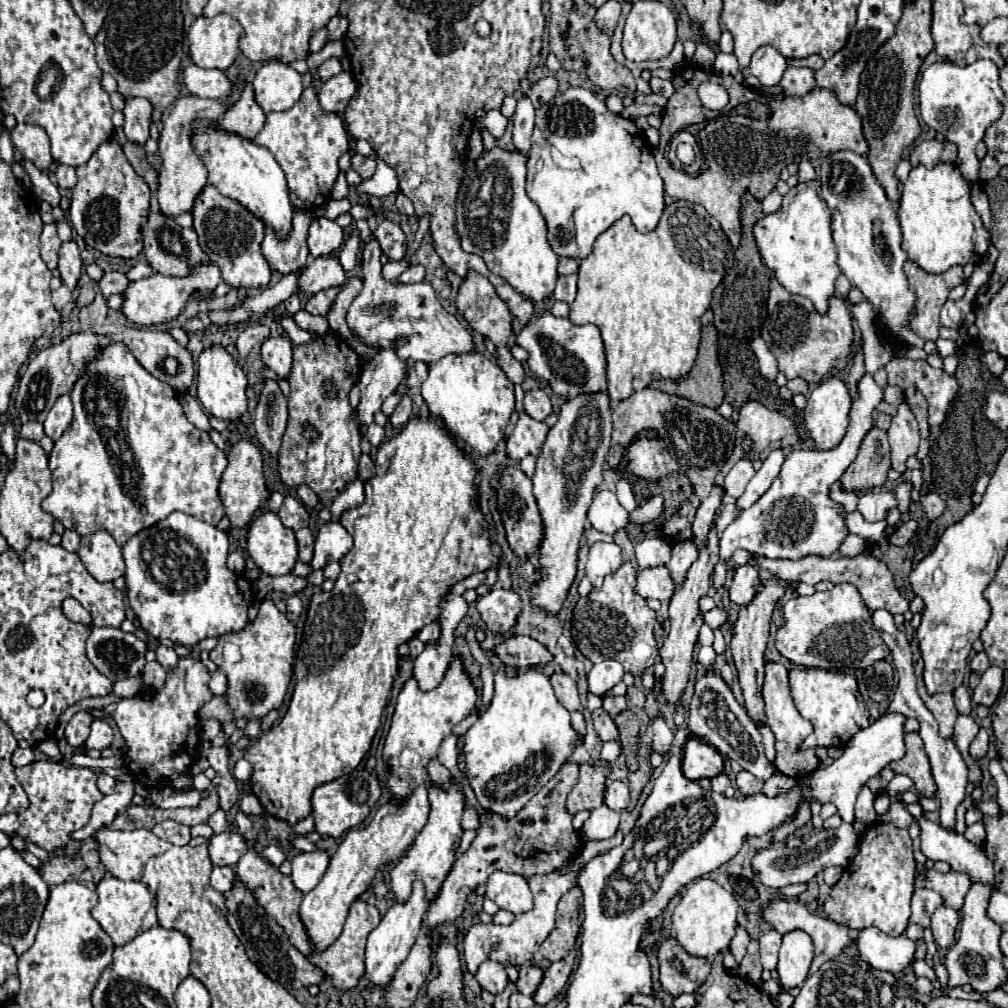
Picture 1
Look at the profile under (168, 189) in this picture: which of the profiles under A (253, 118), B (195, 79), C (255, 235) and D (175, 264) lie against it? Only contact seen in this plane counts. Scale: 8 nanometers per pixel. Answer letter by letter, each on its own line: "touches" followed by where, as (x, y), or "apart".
A: touches (233, 105)
B: touches (211, 98)
C: touches (197, 198)
D: touches (165, 213)

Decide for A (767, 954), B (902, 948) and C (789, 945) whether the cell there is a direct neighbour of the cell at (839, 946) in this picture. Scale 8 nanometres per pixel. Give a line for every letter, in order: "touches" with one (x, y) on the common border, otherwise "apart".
A: touches (777, 932)
B: touches (855, 938)
C: touches (811, 941)

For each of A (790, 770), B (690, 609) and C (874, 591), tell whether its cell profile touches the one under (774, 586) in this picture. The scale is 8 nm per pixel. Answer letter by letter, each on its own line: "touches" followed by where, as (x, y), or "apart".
A: touches (762, 695)
B: apart
C: touches (782, 579)

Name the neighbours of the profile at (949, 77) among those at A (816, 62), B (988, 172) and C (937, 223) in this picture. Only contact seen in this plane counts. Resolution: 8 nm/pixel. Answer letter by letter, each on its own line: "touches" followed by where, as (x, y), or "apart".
A: apart
B: touches (978, 171)
C: touches (963, 175)

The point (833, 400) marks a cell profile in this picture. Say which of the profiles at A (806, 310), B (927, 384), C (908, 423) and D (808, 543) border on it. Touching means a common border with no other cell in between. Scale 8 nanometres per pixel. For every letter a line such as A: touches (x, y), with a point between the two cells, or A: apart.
A: touches (824, 379)
B: apart
C: apart
D: touches (843, 434)

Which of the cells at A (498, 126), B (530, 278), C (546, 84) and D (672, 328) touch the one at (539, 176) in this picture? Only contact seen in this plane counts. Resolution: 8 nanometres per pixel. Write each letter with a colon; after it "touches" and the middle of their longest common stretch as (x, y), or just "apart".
A: apart
B: touches (538, 208)
C: touches (549, 102)
D: touches (633, 227)

